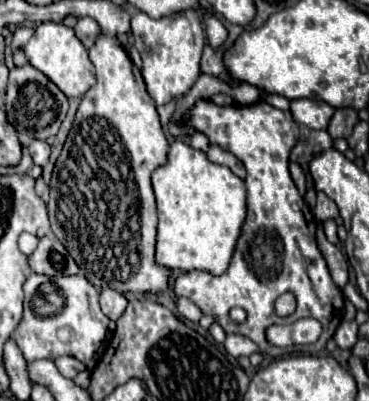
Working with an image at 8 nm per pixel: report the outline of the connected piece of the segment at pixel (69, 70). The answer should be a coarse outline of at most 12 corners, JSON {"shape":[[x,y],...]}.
{"shape":[[42,22],[28,62],[68,98],[94,86],[94,64],[74,30]]}

